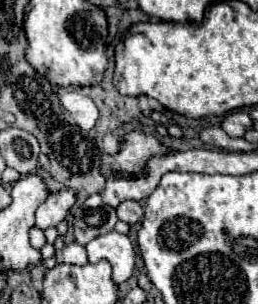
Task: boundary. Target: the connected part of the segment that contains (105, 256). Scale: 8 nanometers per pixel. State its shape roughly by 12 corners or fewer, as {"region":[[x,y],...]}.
{"region":[[112,230],[86,244],[88,262],[108,260],[114,284],[134,272],[134,246]]}

